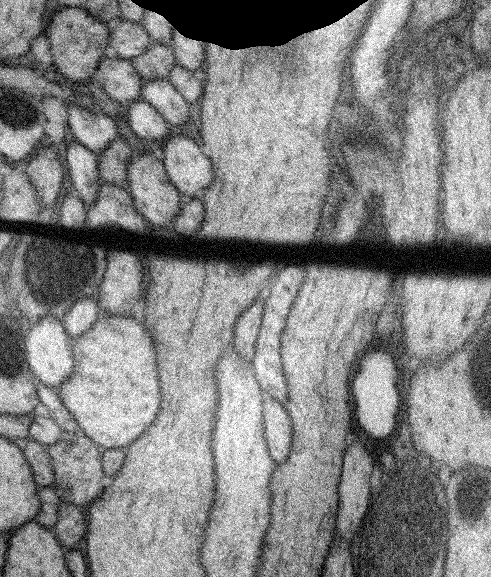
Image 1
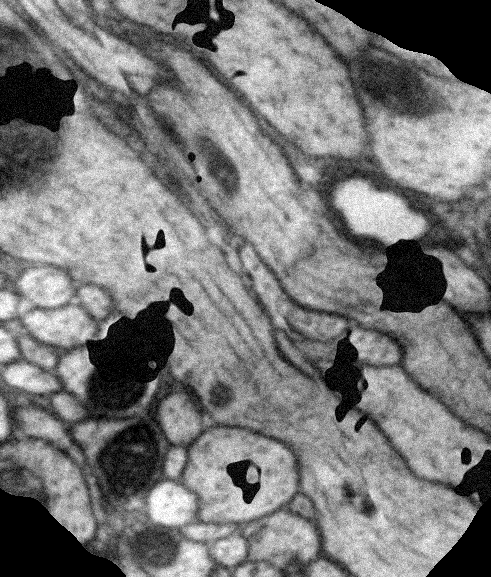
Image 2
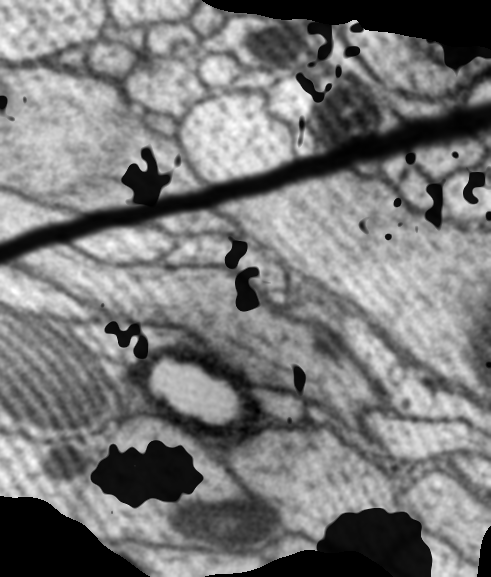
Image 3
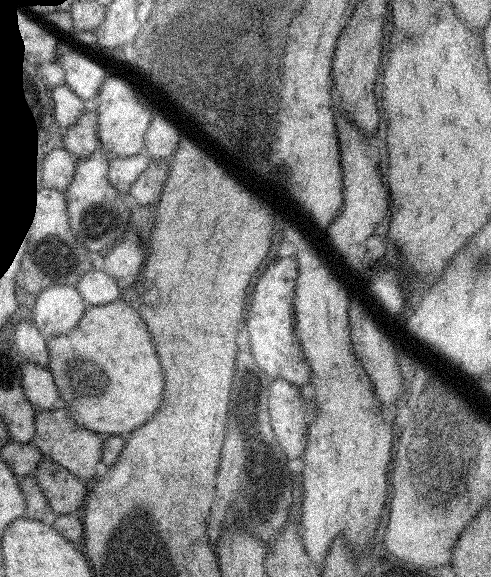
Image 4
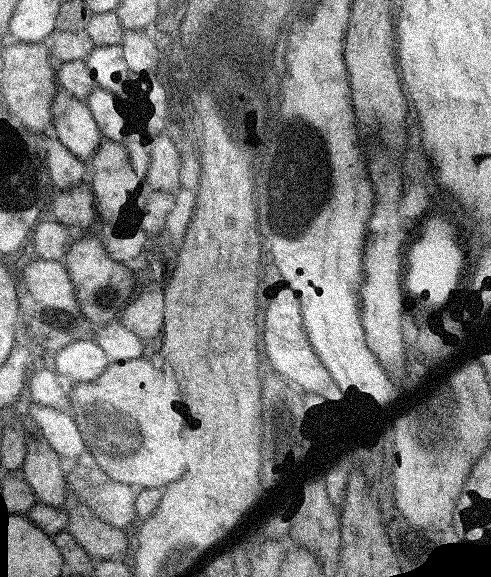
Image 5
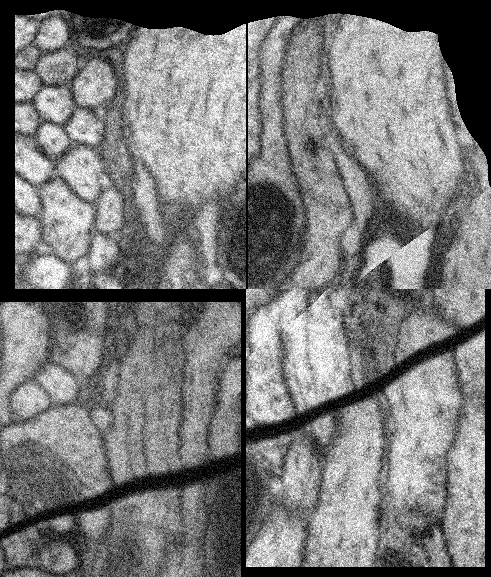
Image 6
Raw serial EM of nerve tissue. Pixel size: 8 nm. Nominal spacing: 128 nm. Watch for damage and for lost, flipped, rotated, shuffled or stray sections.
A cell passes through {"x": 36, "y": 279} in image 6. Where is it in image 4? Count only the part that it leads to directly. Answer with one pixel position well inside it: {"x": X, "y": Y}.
{"x": 122, "y": 172}

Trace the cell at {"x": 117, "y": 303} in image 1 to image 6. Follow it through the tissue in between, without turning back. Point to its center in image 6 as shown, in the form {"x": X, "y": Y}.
{"x": 79, "y": 313}

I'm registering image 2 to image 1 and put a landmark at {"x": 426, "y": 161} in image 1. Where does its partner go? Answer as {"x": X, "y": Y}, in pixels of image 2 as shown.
{"x": 142, "y": 42}

